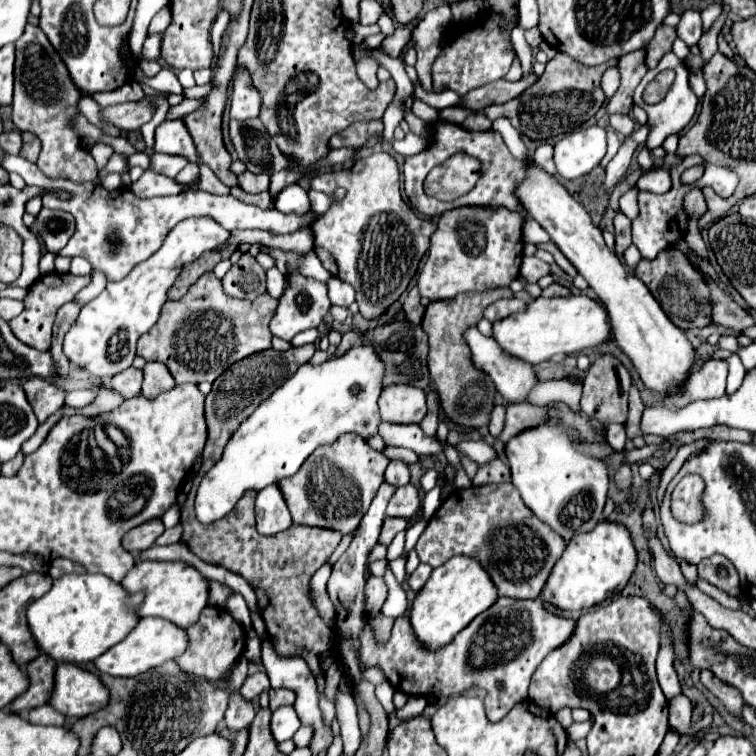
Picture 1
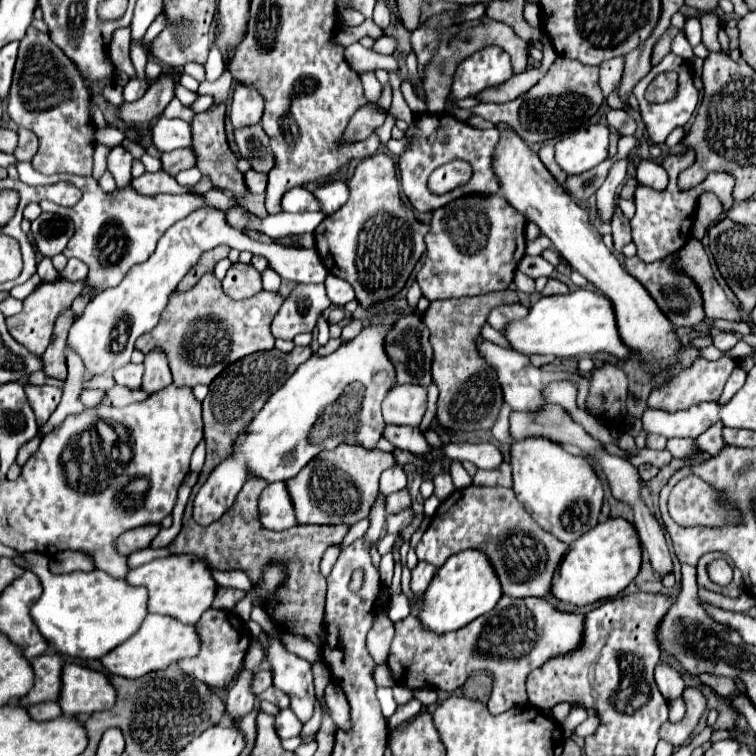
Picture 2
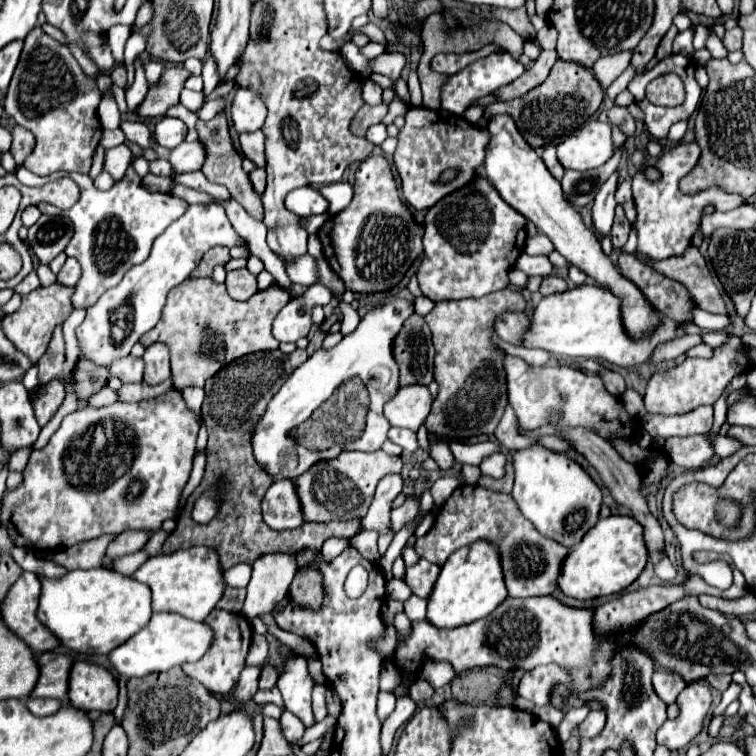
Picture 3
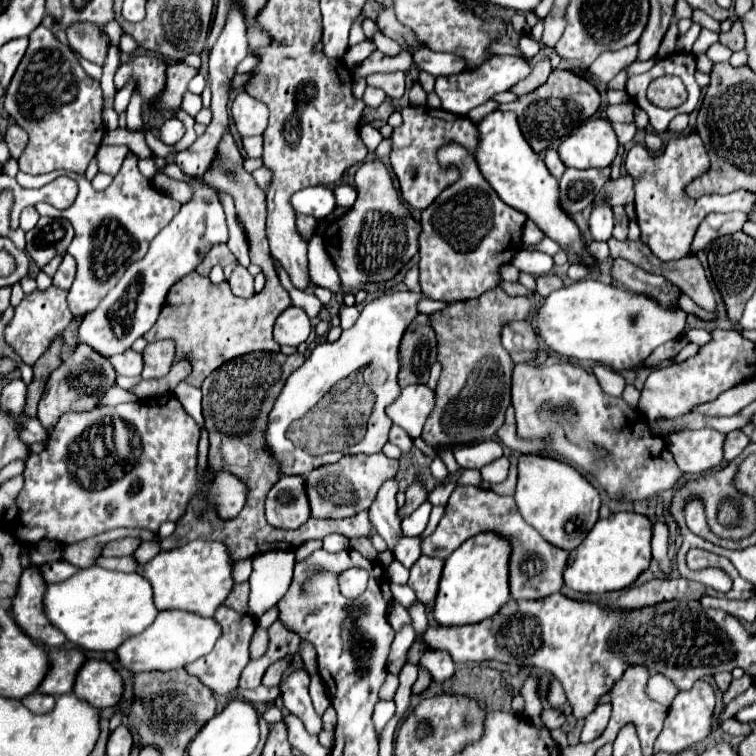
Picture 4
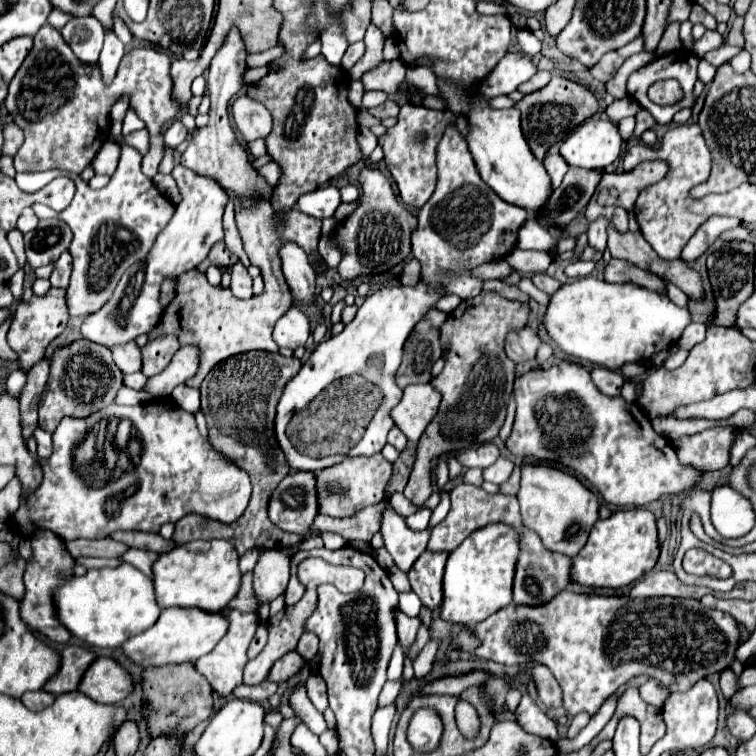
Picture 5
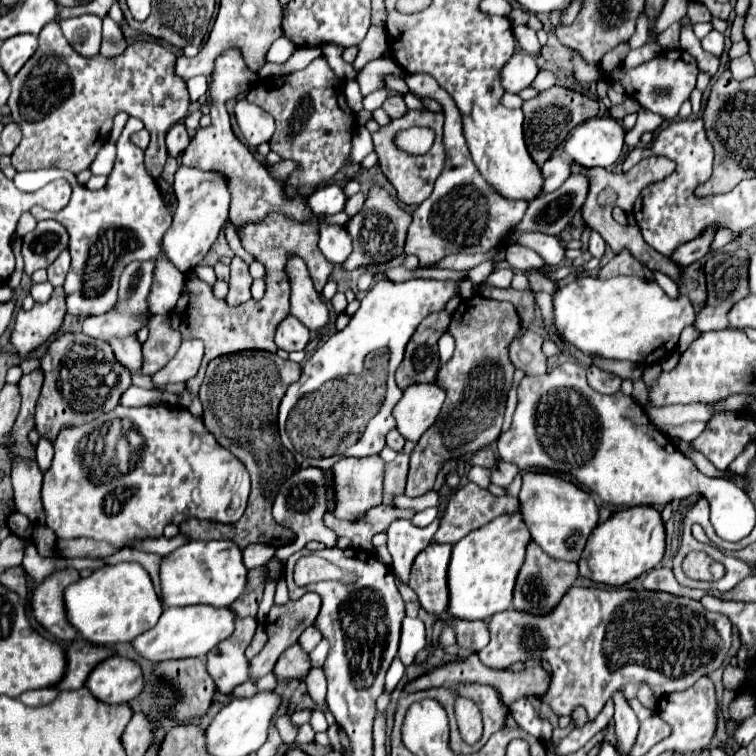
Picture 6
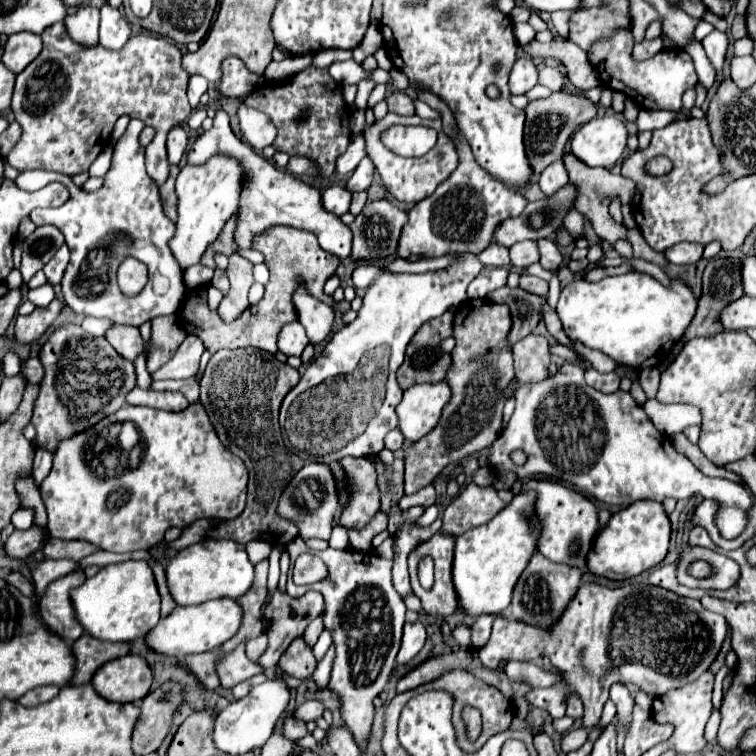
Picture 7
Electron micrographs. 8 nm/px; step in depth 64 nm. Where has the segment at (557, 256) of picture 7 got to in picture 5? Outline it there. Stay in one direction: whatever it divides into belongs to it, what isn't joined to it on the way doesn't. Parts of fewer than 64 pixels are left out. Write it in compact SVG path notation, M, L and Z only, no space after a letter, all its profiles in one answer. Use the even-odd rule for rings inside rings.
M528 218L528 222L518 232L518 246L520 248L532 248L532 250L544 250L548 252L556 244L556 236L548 232L542 224L538 224L534 218Z

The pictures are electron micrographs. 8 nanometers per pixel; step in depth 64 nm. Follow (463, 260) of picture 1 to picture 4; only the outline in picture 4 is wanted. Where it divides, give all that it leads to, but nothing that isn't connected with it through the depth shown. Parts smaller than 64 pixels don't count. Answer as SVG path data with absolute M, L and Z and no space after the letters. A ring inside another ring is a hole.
M448 144L438 152L440 164L460 166L460 180L448 186L424 212L420 234L420 286L432 300L454 302L478 298L500 286L500 266L508 264L522 248L526 216L504 204L492 186L480 176L476 160L460 144Z

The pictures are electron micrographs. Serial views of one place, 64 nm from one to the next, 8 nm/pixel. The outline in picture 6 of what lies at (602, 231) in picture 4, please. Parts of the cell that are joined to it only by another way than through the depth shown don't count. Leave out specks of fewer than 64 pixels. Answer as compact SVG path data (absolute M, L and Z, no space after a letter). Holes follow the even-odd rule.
M592 230L592 234L590 234L590 244L588 244L588 250L592 252L592 256L596 256L596 258L600 258L602 254L604 254L604 248L606 248L606 242L604 242L604 238L596 232L596 230Z

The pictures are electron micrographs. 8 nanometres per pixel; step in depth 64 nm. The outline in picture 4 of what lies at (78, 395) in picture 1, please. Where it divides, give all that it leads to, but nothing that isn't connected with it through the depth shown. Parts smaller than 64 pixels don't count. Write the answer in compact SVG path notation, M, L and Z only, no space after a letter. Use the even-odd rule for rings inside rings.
M112 386L104 392L100 404L102 406L116 406L116 404L122 404L122 402L136 402L136 398L132 394L128 394L128 390L122 390L118 386Z

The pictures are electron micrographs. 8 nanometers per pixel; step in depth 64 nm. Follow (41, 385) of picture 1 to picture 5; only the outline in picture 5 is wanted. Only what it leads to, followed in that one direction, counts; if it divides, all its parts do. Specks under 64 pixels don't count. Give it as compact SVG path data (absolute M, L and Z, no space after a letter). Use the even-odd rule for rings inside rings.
M80 338L72 346L58 348L52 356L52 368L50 378L46 384L46 390L40 400L40 420L38 426L42 430L54 432L56 426L64 416L76 416L86 418L104 406L114 402L116 392L122 388L122 372L112 360L112 352L100 344L88 342Z

